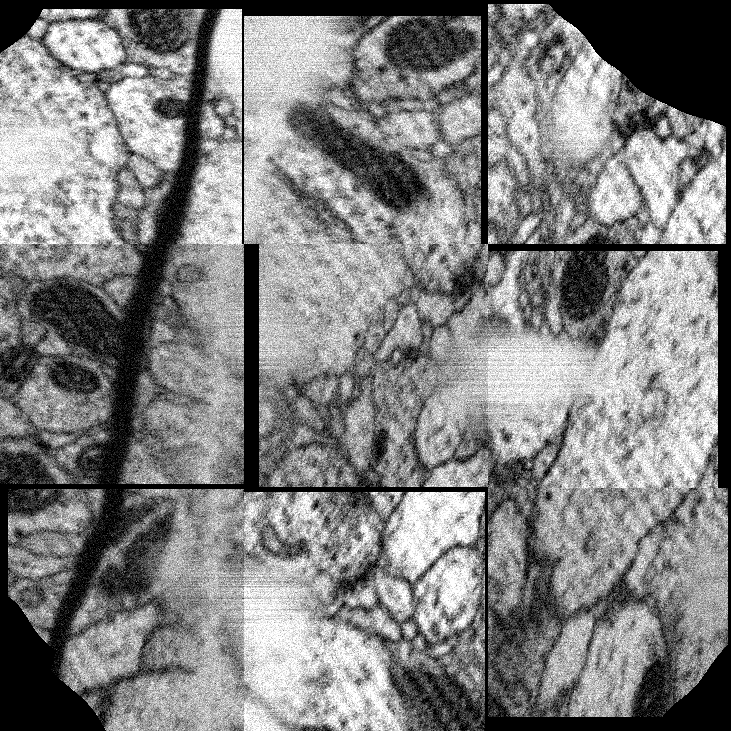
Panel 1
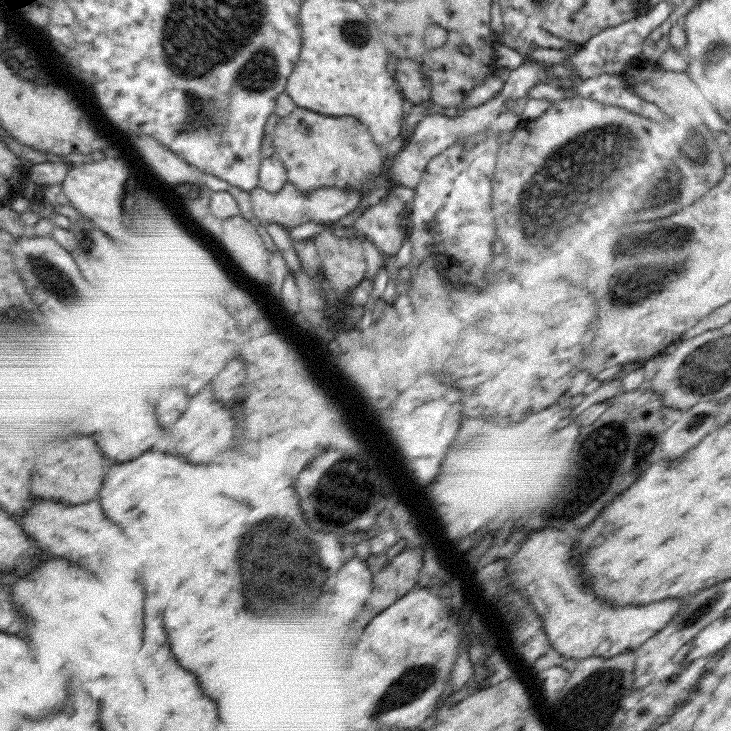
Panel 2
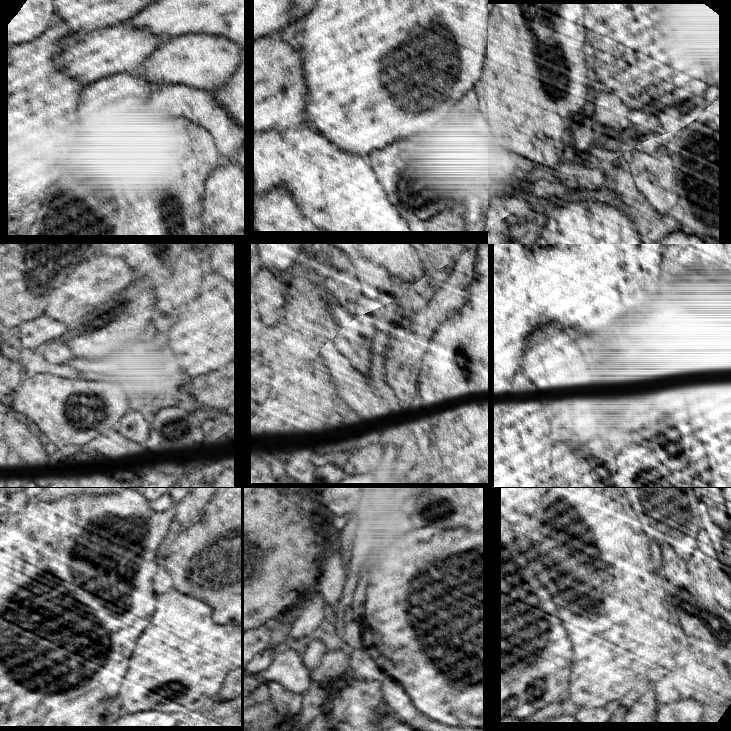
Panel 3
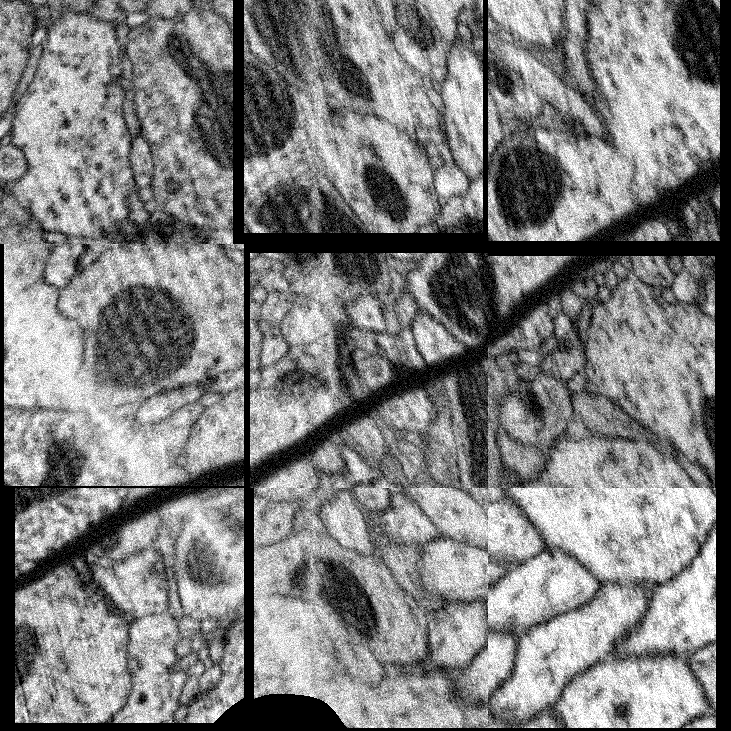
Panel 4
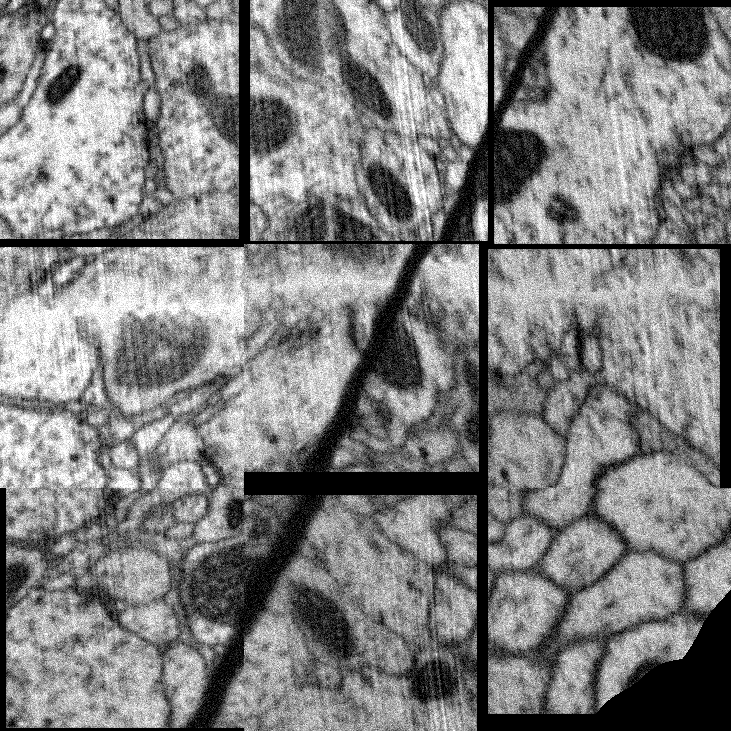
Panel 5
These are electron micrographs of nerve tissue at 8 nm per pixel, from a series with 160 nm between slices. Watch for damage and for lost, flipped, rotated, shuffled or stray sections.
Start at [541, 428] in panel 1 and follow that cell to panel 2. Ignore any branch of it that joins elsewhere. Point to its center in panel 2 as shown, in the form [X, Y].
[541, 569]

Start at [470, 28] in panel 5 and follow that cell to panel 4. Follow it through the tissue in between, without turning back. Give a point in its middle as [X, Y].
[477, 119]

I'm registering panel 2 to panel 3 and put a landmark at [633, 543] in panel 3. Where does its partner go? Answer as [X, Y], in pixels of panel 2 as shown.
[712, 302]

